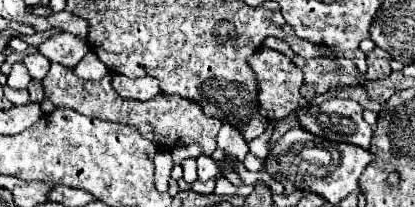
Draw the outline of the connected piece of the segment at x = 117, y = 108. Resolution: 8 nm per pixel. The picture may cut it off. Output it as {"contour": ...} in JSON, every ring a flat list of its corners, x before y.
{"contour":[[51,63,51,69,41,83,43,83,45,97,55,107,69,107,81,115,137,127,139,133,145,139,153,141,159,149,173,149,173,147,183,147,183,145,191,145,191,143,199,143,203,147,205,155,211,155,217,149,215,137,221,127,221,121,205,115,201,111,199,103,195,103,191,99,183,99,179,95,165,95,165,93,159,93,157,97,153,97,149,101,123,99,115,93,109,75,99,81,85,81,85,79,79,79,71,69,67,69,59,63]]}

